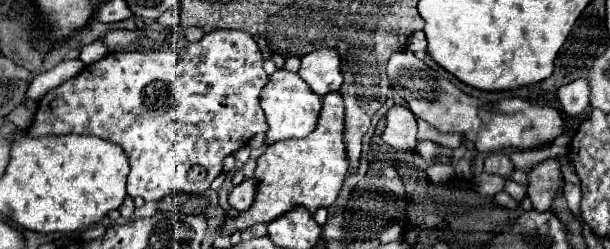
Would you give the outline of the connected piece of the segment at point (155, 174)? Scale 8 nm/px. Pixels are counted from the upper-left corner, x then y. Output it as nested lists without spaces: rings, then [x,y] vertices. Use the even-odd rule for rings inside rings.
[[[218,29],[218,31],[210,31],[206,33],[200,41],[190,43],[182,53],[172,53],[172,51],[152,51],[152,53],[108,53],[104,59],[84,67],[76,77],[64,81],[62,85],[50,89],[44,99],[38,101],[38,109],[34,115],[34,121],[30,125],[30,129],[26,131],[30,137],[42,137],[42,135],[68,135],[68,133],[78,133],[78,135],[94,135],[100,139],[106,139],[110,143],[116,143],[124,149],[124,153],[128,155],[130,161],[130,175],[128,175],[128,195],[130,197],[142,197],[144,201],[160,201],[166,195],[170,195],[172,191],[186,191],[186,193],[204,193],[210,189],[210,183],[214,181],[216,175],[220,175],[222,171],[222,161],[228,155],[234,155],[240,147],[244,147],[254,135],[258,133],[266,133],[268,131],[268,123],[264,117],[264,111],[260,107],[260,91],[262,87],[268,83],[268,75],[262,67],[262,53],[260,47],[256,43],[256,39],[246,33],[246,31],[238,31],[238,29]],[[192,165],[202,165],[206,169],[206,177],[200,183],[190,183],[186,179],[186,171]]]

